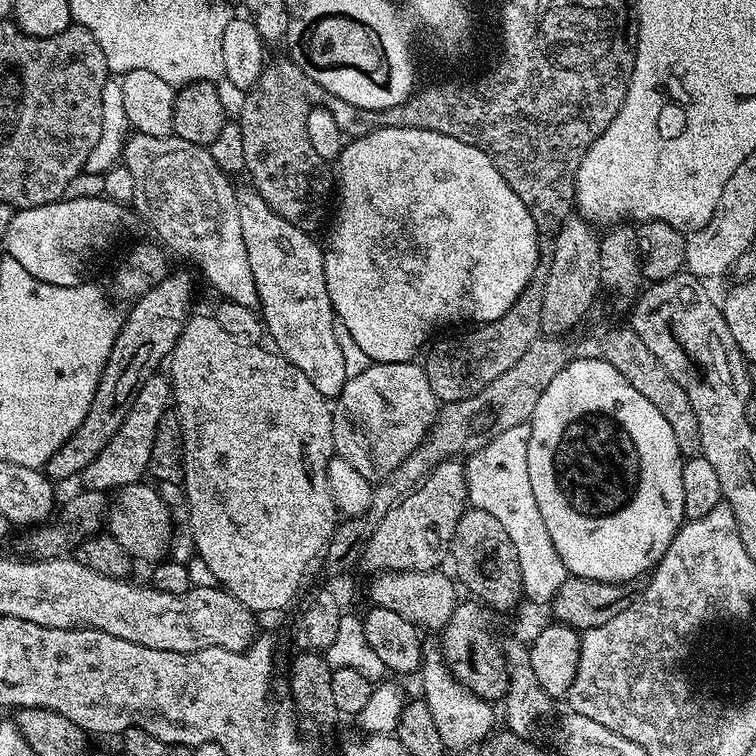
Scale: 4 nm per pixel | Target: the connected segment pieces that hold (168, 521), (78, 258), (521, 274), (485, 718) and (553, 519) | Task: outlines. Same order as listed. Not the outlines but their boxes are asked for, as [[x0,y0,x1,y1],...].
[[106,482,174,564],[2,195,137,286],[322,128,542,364],[418,651,498,753],[526,358,685,584]]

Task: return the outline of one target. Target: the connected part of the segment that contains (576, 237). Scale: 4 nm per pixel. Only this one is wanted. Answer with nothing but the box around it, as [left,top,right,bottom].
[541,214,601,337]

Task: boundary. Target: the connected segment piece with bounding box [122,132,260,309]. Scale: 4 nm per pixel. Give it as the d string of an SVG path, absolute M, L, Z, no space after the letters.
M141 132L129 135L122 149L123 167L130 170L130 174L134 177L134 198L130 201L131 207L135 209L141 217L148 219L148 224L161 236L159 239L163 241L169 249L173 248L180 256L185 256L188 260L193 260L198 267L204 271L204 276L217 288L223 299L230 302L238 302L238 306L246 306L255 309L260 303L258 296L258 286L254 284L254 273L250 271L250 258L246 258L246 242L242 242L242 218L240 217L240 202L238 192L232 189L229 173L220 169L218 162L214 162L214 158L210 158L207 147L194 142L186 142L182 138L178 138L175 134L170 136L151 136L150 134L142 134Z

